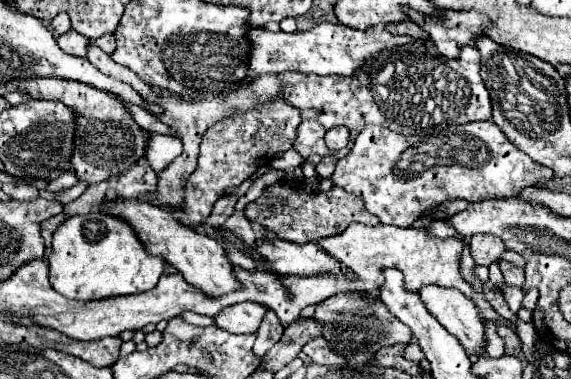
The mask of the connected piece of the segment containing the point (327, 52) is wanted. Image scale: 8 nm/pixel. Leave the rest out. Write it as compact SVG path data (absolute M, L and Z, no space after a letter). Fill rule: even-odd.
M317 24L311 30L305 32L293 32L293 34L285 34L285 32L269 32L265 28L251 28L245 32L251 50L249 50L249 70L253 74L279 74L285 70L295 70L295 72L303 72L303 74L339 74L339 76L349 76L355 70L359 70L359 66L363 66L363 62L367 62L373 54L389 48L389 46L401 46L401 44L409 44L413 42L413 38L409 36L399 36L399 34L391 34L387 32L385 26L371 26L369 30L361 32L361 30L353 30L349 26L341 26L341 24Z

